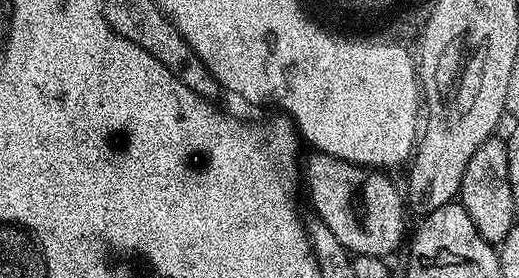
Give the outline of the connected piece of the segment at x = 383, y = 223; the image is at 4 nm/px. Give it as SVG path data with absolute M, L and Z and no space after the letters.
M312 151L309 152L308 162L303 162L302 165L302 181L308 184L308 197L312 200L312 205L314 208L315 216L318 216L322 219L322 223L326 223L326 227L330 227L330 231L334 231L334 236L338 238L338 243L342 243L342 247L346 247L349 253L355 255L360 254L362 256L376 256L380 258L391 258L391 253L399 247L400 244L403 246L406 241L406 233L404 237L404 213L406 217L406 197L402 192L401 186L400 189L391 181L389 174L387 172L381 171L379 169L370 169L363 165L352 165L348 161L343 161L338 159L334 155L326 155L323 151Z

